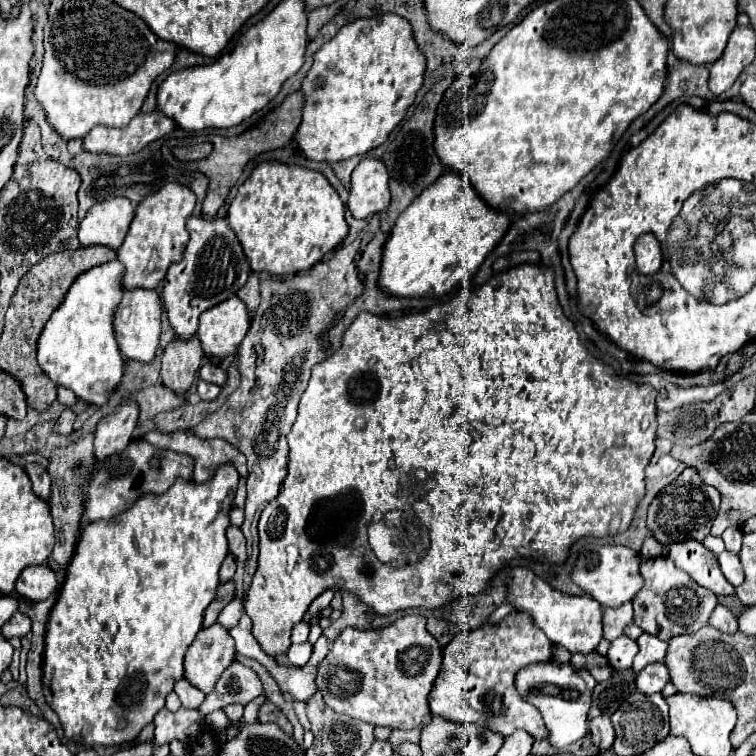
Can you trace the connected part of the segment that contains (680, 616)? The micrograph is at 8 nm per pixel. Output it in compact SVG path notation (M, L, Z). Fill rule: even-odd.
M654 557L646 559L640 565L640 575L644 579L644 587L632 599L634 605L634 625L638 625L644 633L652 633L662 641L670 641L682 633L694 633L708 623L710 613L718 605L718 599L708 589L696 585L686 573L676 569L670 559Z

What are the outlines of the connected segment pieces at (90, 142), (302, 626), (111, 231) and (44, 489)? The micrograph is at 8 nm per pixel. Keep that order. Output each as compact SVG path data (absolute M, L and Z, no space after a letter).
M154 109L150 113L138 113L126 127L94 127L84 137L84 149L90 153L130 155L170 133L174 127L176 123L172 117Z
M300 621L292 627L292 643L304 643L308 641L308 631L310 631L310 625L306 621Z
M112 197L88 209L78 227L78 239L84 247L106 245L118 249L126 237L128 225L134 217L134 207L126 197Z
M28 463L28 465L26 465L26 473L28 473L30 481L32 481L34 493L36 493L38 497L48 499L48 495L50 495L50 477L48 477L48 473L44 471L44 467L40 467L40 465L36 465L36 463Z

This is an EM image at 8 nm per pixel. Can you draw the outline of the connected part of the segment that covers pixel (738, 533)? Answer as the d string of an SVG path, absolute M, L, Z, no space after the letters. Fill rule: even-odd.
M726 529L724 535L722 535L722 541L726 545L726 551L732 551L732 553L738 553L740 551L740 545L742 545L742 529Z

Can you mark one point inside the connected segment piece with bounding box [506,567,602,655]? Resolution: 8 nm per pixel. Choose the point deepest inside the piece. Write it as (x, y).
(572, 622)

